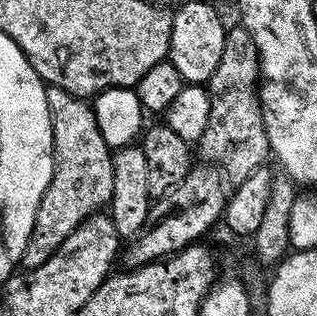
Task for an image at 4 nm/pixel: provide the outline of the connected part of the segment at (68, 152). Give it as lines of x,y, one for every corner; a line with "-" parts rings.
50,86
47,89
48,104
50,105
50,115
52,116
52,128
54,129
54,175
52,182
48,184
48,190
44,192
44,200
40,204
40,212
36,216
36,228
32,228
32,236
26,250
51,250
55,254
56,251
68,240
68,236
72,236
72,232
76,232
76,228
80,228
80,224
84,224
93,214
99,213
103,208
109,207
114,200
114,154
112,147
106,143
106,137
102,134
102,129
98,123
98,117
94,114
94,107
89,101
77,98
75,94
69,94
63,90
61,86

